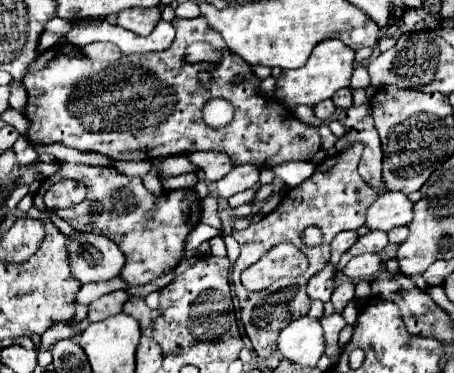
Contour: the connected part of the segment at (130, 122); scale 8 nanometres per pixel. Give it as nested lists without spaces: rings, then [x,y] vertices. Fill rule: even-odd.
[[[204,16],[182,20],[174,18],[176,35],[170,50],[148,52],[148,54],[126,54],[114,62],[92,62],[82,54],[80,48],[60,42],[52,50],[38,54],[38,58],[28,66],[22,86],[28,92],[28,102],[24,108],[24,118],[30,122],[26,140],[30,144],[64,144],[80,152],[98,152],[112,160],[156,160],[166,156],[180,156],[204,150],[216,150],[228,154],[236,164],[254,164],[258,168],[272,168],[290,160],[310,160],[320,150],[320,134],[314,126],[300,122],[284,104],[272,96],[260,96],[260,80],[252,74],[250,64],[240,56],[228,52],[224,40],[216,30],[204,22]],[[192,42],[210,42],[222,50],[220,64],[186,64],[182,62],[184,50]],[[210,72],[212,80],[208,86],[200,84],[198,74]],[[236,78],[242,78],[236,82]],[[212,98],[224,98],[234,106],[234,120],[224,128],[210,128],[202,120],[202,108]]]

